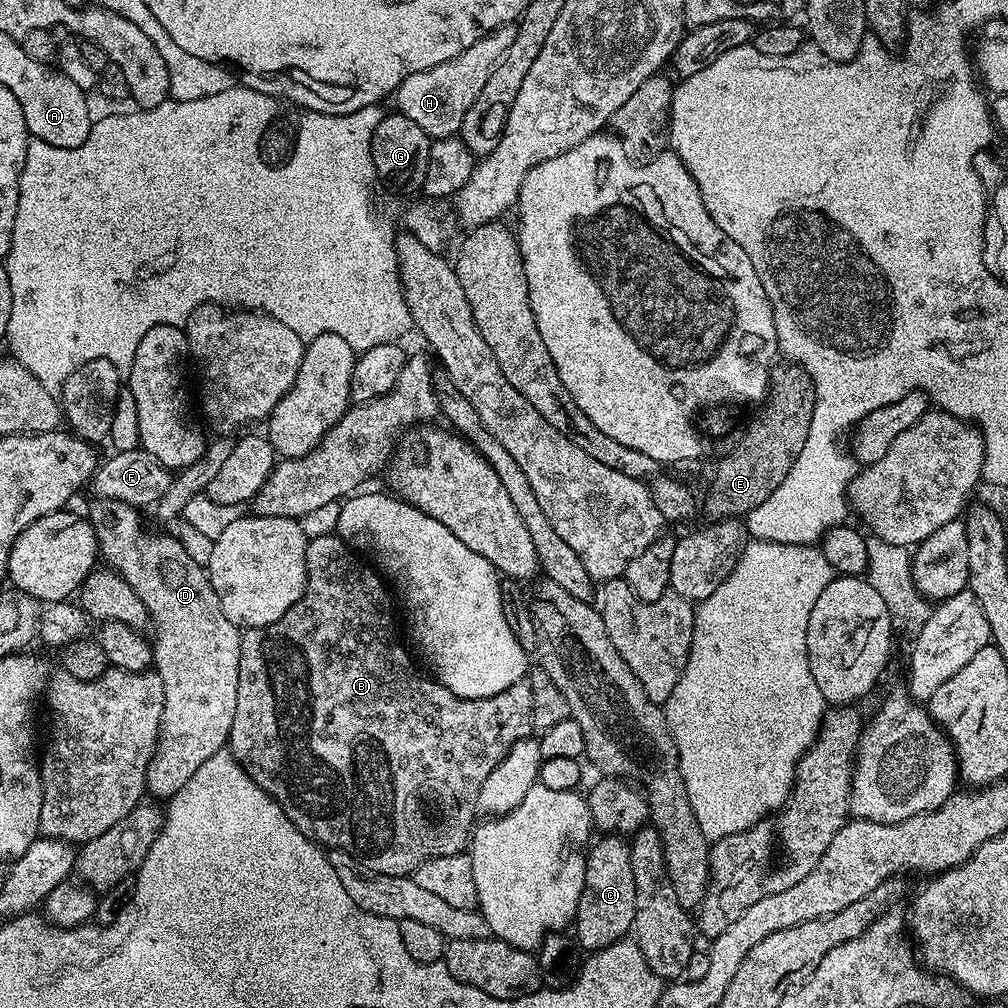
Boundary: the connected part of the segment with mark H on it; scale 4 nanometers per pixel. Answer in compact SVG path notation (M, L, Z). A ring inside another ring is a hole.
M516 24L498 26L498 30L478 38L474 46L466 46L466 50L450 58L450 62L442 62L425 72L410 74L396 87L394 93L394 101L400 107L397 108L399 115L422 126L422 130L426 130L426 134L433 138L457 135L462 126L462 118L466 118L466 110L474 106L490 74L502 66L502 58L506 58L506 50L510 50L515 33Z

